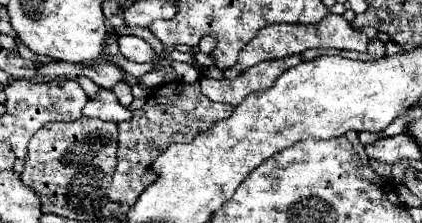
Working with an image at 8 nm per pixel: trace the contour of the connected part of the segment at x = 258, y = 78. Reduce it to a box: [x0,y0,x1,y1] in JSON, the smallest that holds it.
[199,55,301,107]

